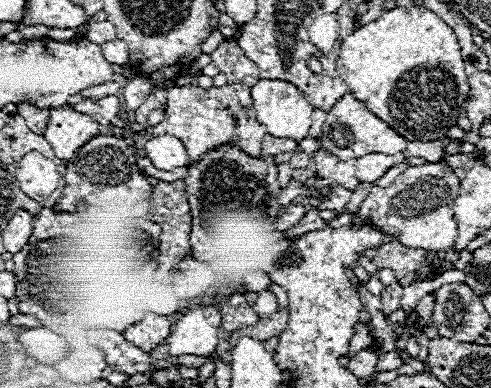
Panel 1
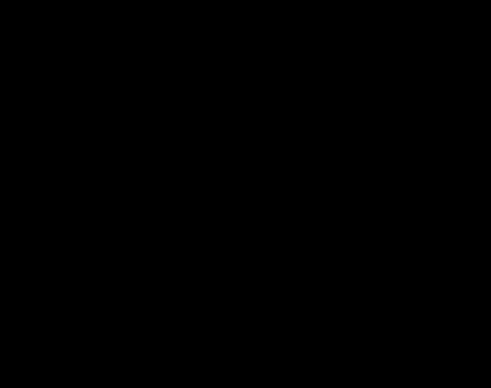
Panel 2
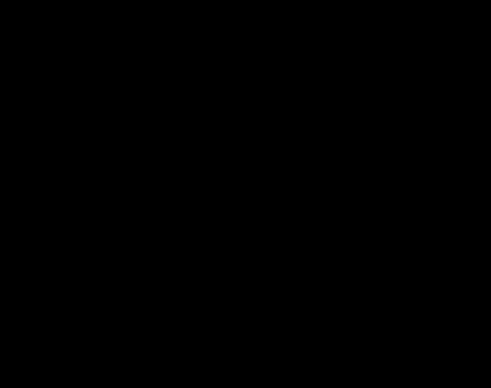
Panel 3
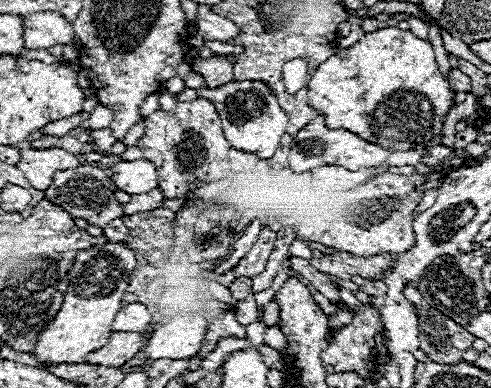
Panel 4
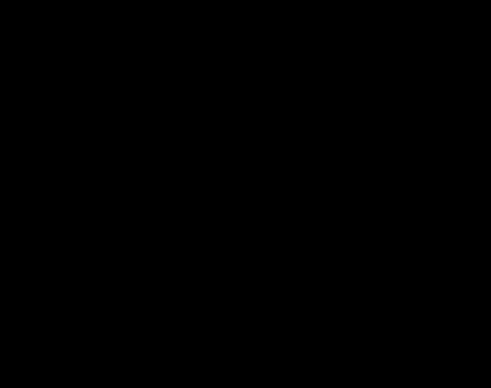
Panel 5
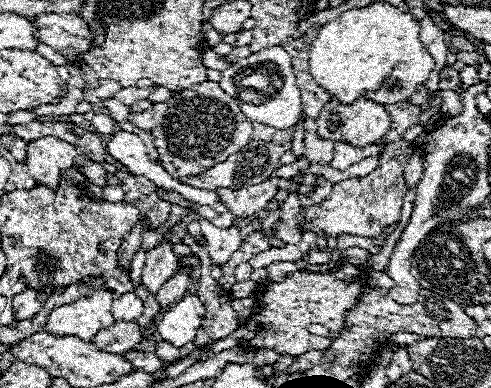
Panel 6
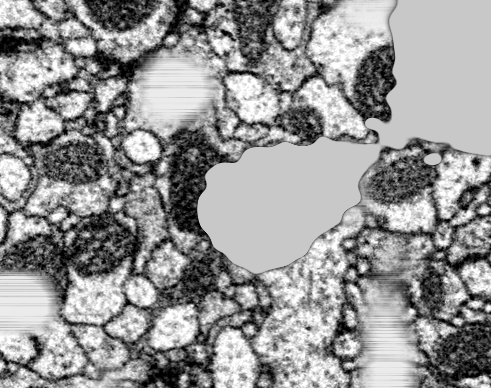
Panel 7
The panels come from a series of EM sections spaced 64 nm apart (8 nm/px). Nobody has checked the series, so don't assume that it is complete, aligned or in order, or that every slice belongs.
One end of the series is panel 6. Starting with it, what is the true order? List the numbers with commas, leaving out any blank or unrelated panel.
6, 4, 1, 7

